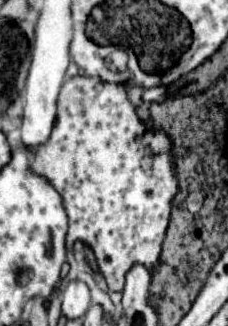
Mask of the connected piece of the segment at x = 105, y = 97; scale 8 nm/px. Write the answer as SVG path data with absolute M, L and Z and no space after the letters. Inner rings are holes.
M77 75L63 83L61 99L63 101L57 103L53 131L47 143L37 147L33 171L47 177L63 197L63 205L69 215L67 247L73 247L77 239L87 243L97 257L109 291L123 291L125 273L133 267L133 261L141 261L153 269L161 255L161 241L167 231L171 201L177 193L177 175L173 169L173 155L169 153L171 141L167 133L149 129L139 121L123 85L105 83L99 77Z

